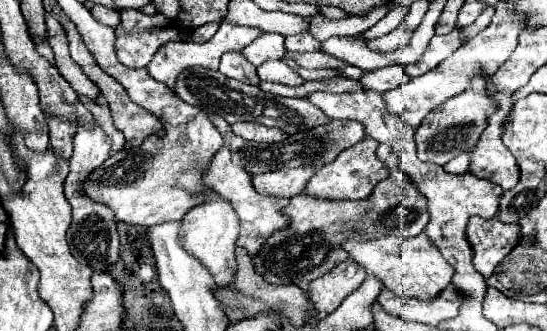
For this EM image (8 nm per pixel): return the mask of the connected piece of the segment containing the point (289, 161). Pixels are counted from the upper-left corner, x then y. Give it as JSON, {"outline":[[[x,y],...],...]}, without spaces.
{"outline":[[[211,114],[209,118],[215,124],[215,128],[221,132],[221,136],[225,140],[225,146],[231,150],[233,162],[237,166],[245,168],[251,174],[271,172],[271,170],[281,168],[281,166],[283,168],[295,168],[295,166],[301,166],[301,164],[309,164],[309,166],[313,166],[313,168],[319,170],[321,166],[325,166],[331,160],[335,160],[339,156],[339,152],[347,150],[349,146],[355,146],[359,140],[365,138],[363,126],[359,122],[353,122],[353,120],[333,120],[327,126],[319,126],[319,128],[313,128],[313,130],[307,130],[307,132],[299,132],[295,136],[289,136],[281,144],[279,142],[277,144],[259,144],[259,142],[247,142],[247,140],[235,136],[231,132],[231,126],[221,116]]]}

